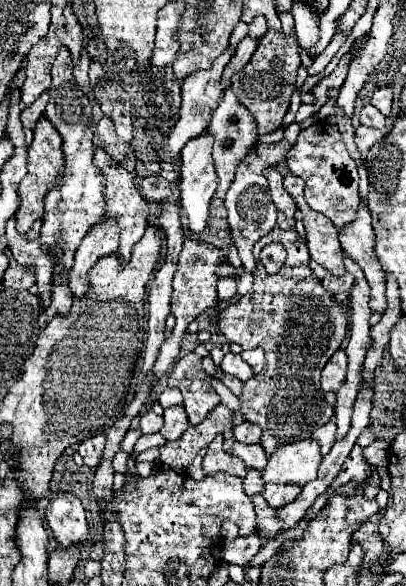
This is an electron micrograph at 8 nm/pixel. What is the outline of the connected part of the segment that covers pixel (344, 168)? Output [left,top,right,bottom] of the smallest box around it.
[285,123,359,229]

